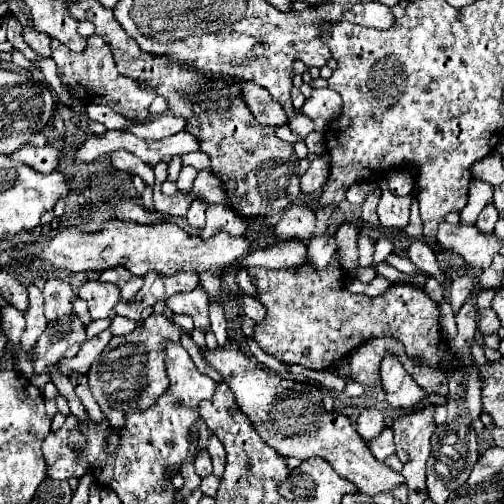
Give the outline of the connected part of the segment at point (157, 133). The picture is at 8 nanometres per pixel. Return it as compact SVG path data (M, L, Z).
M160 114L154 120L150 120L148 124L136 124L126 128L128 132L132 132L134 136L140 138L166 138L166 136L174 136L176 132L180 132L184 128L184 118L178 116L170 116L170 114Z

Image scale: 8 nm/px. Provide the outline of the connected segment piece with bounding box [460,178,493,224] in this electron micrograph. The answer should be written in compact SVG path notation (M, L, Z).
M476 178L470 181L470 200L468 206L460 212L460 222L475 224L476 216L480 214L480 210L493 201L493 187Z

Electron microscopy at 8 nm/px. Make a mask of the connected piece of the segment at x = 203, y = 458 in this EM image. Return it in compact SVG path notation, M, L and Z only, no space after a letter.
M206 448L198 452L194 466L196 466L196 472L198 472L198 476L200 476L200 478L204 478L204 476L210 476L210 474L212 474L212 460L210 460L210 454L208 454L208 450L206 450Z

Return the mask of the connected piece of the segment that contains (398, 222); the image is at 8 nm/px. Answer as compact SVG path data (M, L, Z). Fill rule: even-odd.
M388 180L382 182L382 198L378 204L378 218L380 224L386 228L406 228L410 216L410 202L408 196L394 196L388 190Z

